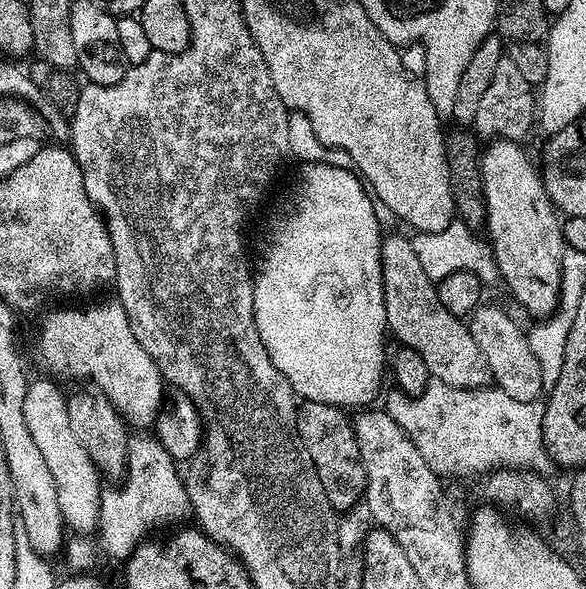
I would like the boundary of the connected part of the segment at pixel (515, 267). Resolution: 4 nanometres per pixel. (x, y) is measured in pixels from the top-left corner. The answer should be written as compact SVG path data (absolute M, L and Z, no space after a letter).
M496 139L490 147L481 152L483 179L483 201L486 203L485 234L488 236L490 250L494 252L494 262L498 268L501 282L506 282L514 299L530 315L550 315L558 307L560 293L560 261L564 244L562 224L554 202L542 184L539 168L526 156L521 142L512 139Z

